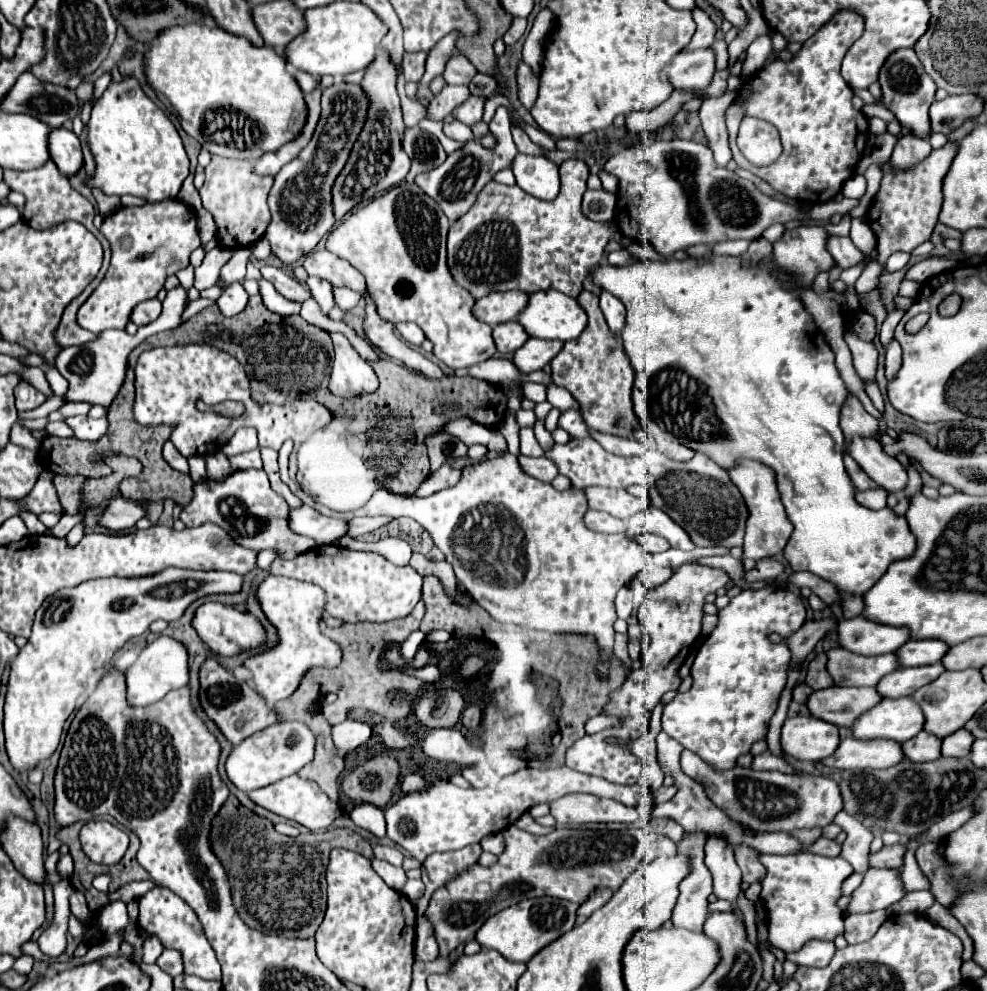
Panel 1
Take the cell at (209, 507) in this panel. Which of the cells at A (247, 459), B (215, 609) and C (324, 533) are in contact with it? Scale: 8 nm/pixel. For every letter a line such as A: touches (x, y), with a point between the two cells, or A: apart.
A: touches (248, 468)
B: apart
C: touches (299, 533)

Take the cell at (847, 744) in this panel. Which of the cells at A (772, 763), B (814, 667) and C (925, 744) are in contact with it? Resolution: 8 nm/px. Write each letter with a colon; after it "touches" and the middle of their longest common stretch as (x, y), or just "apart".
A: apart
B: apart
C: touches (904, 751)

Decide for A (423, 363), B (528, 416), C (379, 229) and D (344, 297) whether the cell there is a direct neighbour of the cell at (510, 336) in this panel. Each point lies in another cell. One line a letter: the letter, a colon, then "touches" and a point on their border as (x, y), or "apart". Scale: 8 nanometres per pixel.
A: apart
B: apart
C: touches (494, 341)
D: apart

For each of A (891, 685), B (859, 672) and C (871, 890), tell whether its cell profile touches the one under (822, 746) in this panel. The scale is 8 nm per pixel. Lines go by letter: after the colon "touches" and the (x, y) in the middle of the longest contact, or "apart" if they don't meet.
A: apart
B: apart
C: apart

